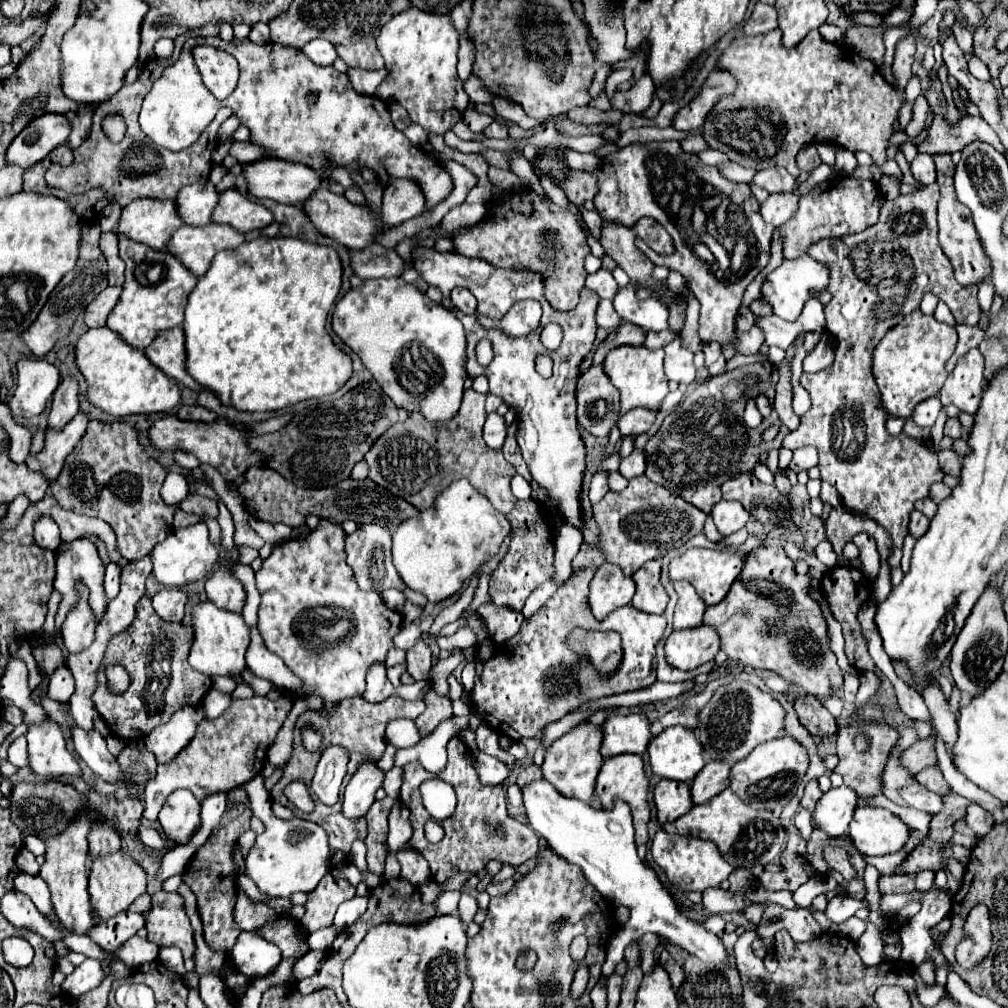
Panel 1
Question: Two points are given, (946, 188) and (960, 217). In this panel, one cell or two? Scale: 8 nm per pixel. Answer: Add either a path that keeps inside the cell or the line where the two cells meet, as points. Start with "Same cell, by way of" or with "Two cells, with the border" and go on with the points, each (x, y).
Same cell, by way of (948, 206)

